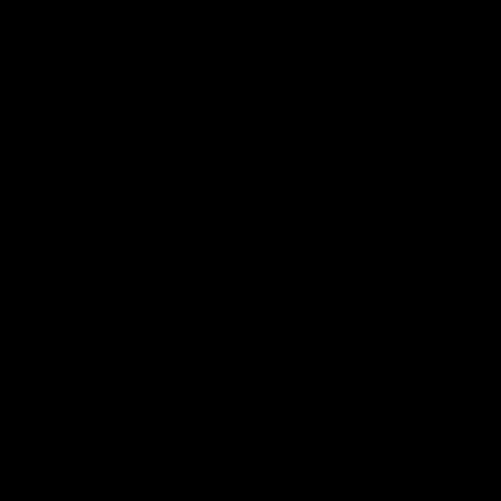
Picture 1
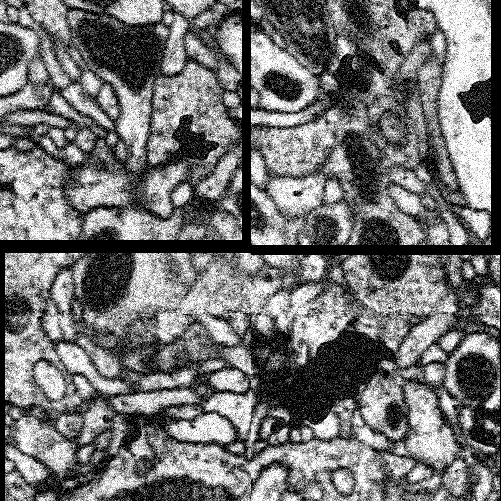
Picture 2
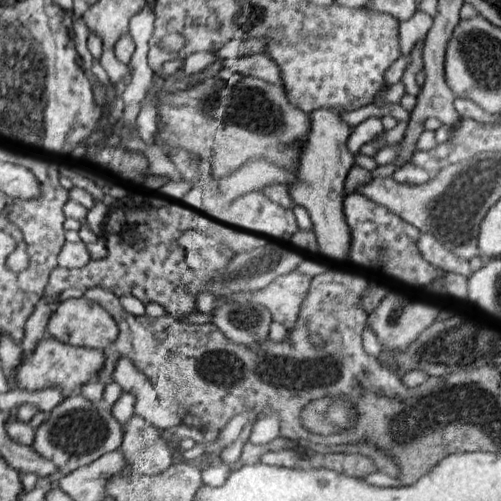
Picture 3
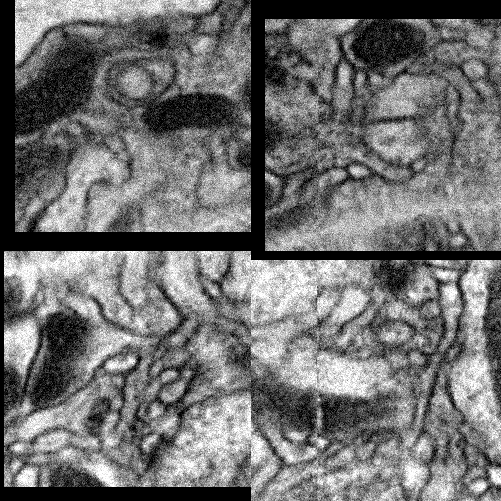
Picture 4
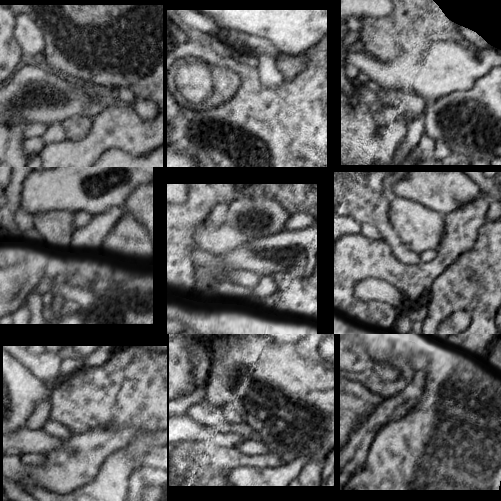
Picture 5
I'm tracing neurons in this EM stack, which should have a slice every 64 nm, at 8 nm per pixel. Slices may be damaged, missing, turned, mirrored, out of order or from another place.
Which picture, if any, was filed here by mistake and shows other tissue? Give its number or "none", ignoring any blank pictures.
none

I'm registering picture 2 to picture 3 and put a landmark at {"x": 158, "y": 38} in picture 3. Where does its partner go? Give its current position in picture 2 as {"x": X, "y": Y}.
{"x": 50, "y": 394}

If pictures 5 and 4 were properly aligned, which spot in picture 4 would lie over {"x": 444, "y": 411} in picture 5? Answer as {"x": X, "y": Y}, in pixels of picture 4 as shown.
{"x": 500, "y": 340}

